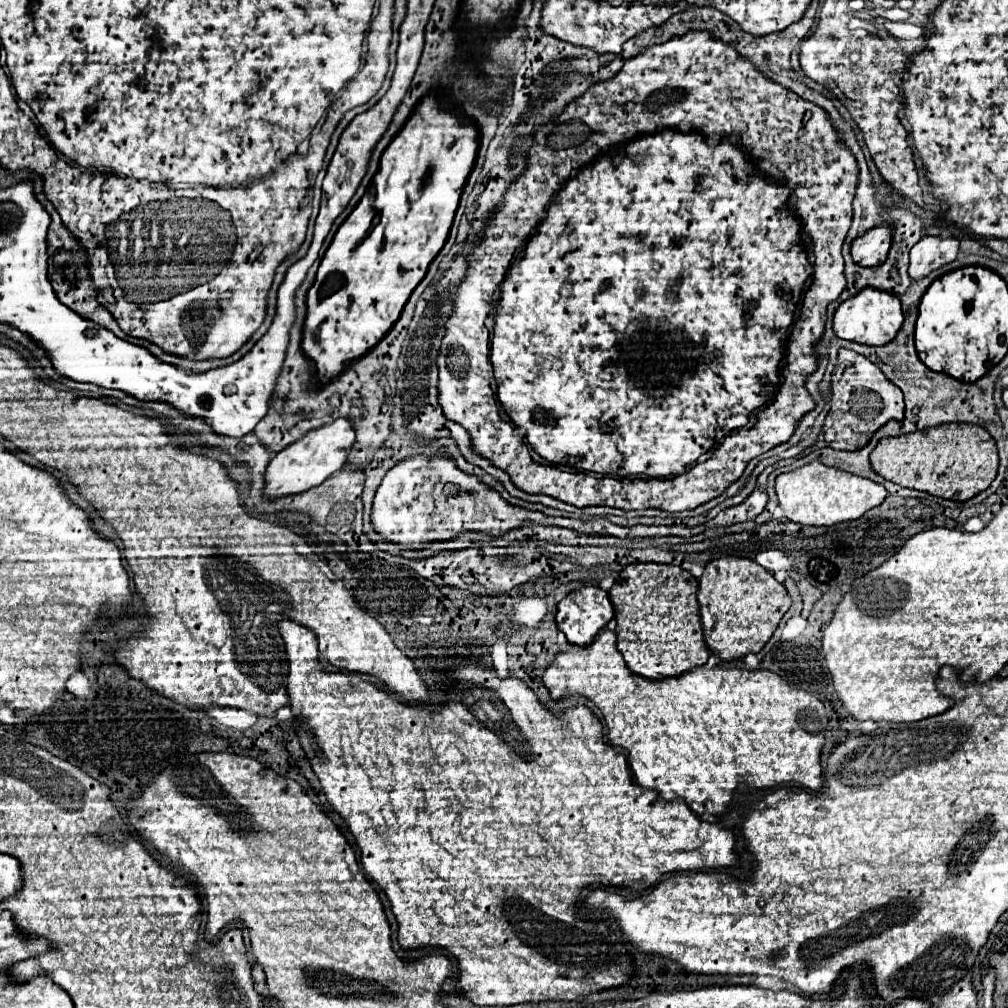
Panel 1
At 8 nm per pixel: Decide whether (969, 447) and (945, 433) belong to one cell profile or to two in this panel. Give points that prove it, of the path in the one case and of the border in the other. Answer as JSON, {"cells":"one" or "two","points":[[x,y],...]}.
{"cells":"one","points":[[958,438]]}

